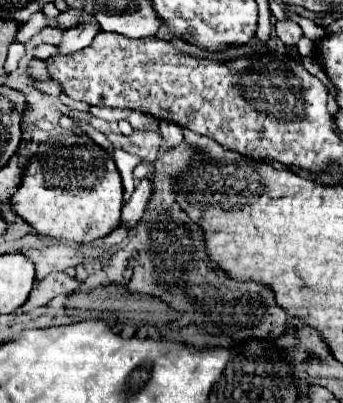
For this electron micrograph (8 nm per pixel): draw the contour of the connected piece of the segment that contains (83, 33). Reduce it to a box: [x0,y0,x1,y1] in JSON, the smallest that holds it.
[60,17,100,53]

